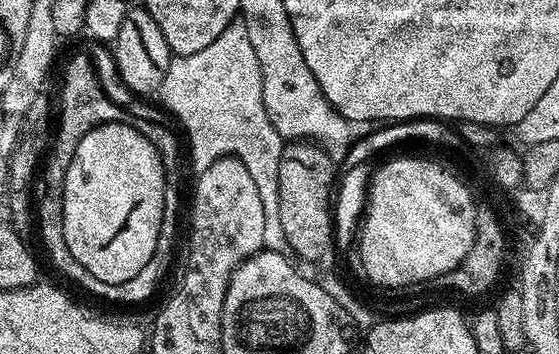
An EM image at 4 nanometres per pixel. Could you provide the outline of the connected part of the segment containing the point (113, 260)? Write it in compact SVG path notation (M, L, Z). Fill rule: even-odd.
M127 122L100 124L83 136L64 170L62 226L71 254L101 282L122 284L135 277L157 253L163 222L165 167L159 150Z

